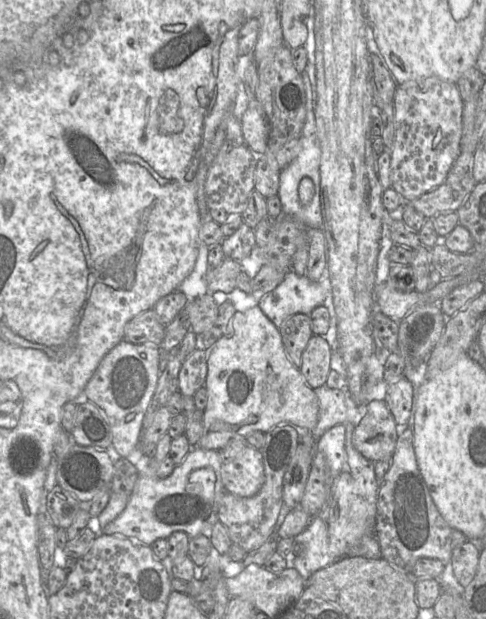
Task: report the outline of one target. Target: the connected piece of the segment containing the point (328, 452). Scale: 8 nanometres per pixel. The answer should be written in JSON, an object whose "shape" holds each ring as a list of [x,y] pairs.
{"shape":[[[338,424],[330,428],[316,440],[315,451],[320,451],[325,455],[332,483],[342,471],[347,470],[345,433],[345,425]]]}

